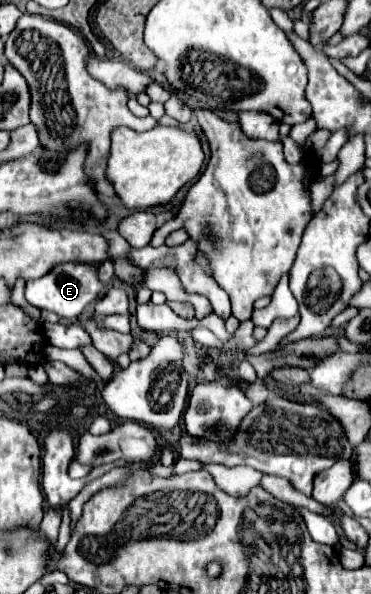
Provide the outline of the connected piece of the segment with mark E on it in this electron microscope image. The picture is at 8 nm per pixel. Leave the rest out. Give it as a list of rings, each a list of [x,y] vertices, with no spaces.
[[[78,262],[56,264],[42,278],[28,280],[28,284],[26,284],[26,300],[40,310],[56,312],[60,318],[80,316],[82,310],[90,302],[98,300],[100,292],[102,292],[102,282],[96,278],[96,266],[86,266],[86,264],[78,264]]]

